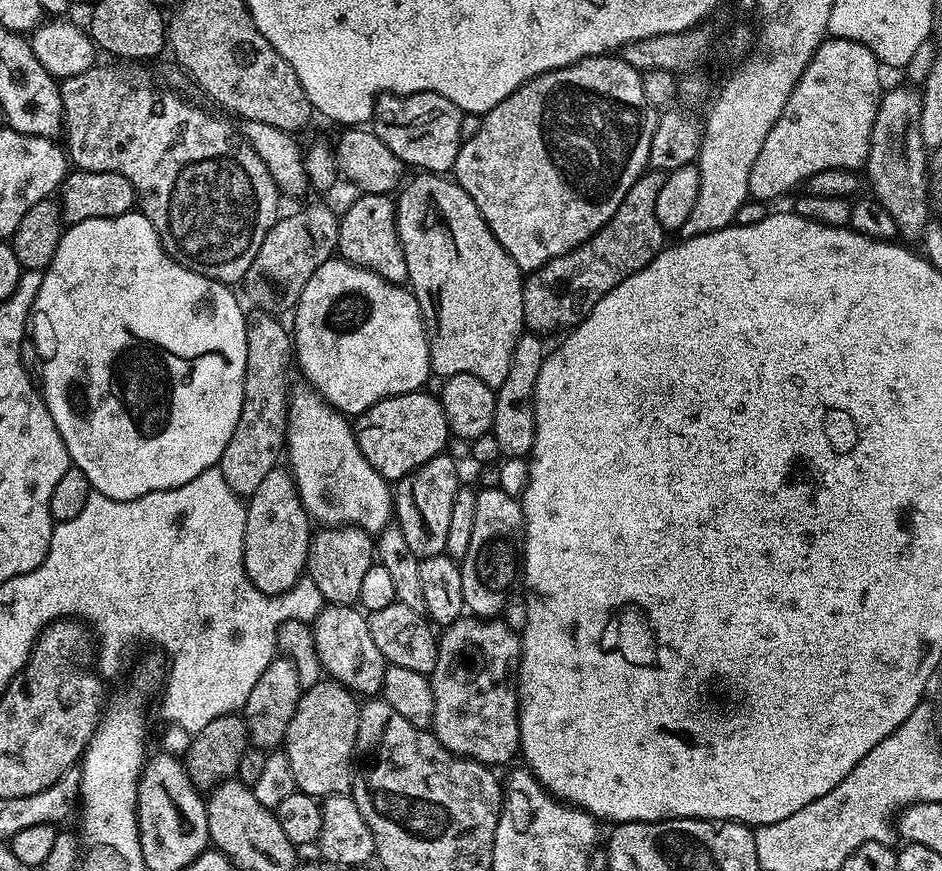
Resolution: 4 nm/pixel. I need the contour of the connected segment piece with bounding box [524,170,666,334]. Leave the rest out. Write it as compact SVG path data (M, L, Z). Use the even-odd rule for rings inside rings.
M645 170L638 182L630 186L614 218L610 218L598 234L582 246L542 265L525 279L524 323L533 333L545 334L562 324L579 324L594 306L598 306L598 298L610 294L618 282L642 270L660 253L666 244L666 233L658 222L658 214L654 214L654 202L658 202L664 178L665 173L659 170Z

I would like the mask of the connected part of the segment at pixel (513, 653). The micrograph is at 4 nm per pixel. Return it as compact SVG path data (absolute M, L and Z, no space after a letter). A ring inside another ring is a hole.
M461 618L447 625L438 638L438 662L434 666L432 675L432 689L434 690L434 700L436 702L434 710L434 718L432 719L431 731L438 738L438 742L442 742L442 746L446 746L446 750L450 750L456 756L465 756L468 760L477 760L479 764L489 766L497 766L496 764L511 765L512 759L517 759L520 752L520 698L518 695L517 680L520 670L520 638L521 633L516 632L508 624L503 624L500 618Z

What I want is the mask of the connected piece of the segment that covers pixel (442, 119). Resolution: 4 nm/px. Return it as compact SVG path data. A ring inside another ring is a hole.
M410 92L407 94L385 94L376 101L370 121L371 131L375 132L381 142L392 151L401 165L413 164L413 169L437 174L448 174L456 167L458 150L462 143L460 131L464 128L465 113L461 112L450 98L442 98L437 92Z

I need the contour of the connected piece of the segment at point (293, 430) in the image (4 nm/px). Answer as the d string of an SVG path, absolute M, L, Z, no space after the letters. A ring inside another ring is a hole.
M293 391L288 402L286 464L288 460L300 501L317 525L360 528L369 534L383 532L394 516L394 492L389 481L366 462L349 417L315 391L307 391Z

